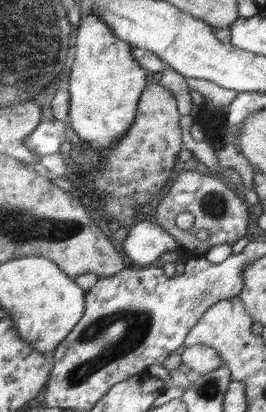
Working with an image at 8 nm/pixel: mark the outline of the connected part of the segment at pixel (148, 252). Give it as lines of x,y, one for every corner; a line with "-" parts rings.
144,220
129,228
122,244
123,252
135,267
149,266
165,254
184,254
178,249
176,239
157,222

